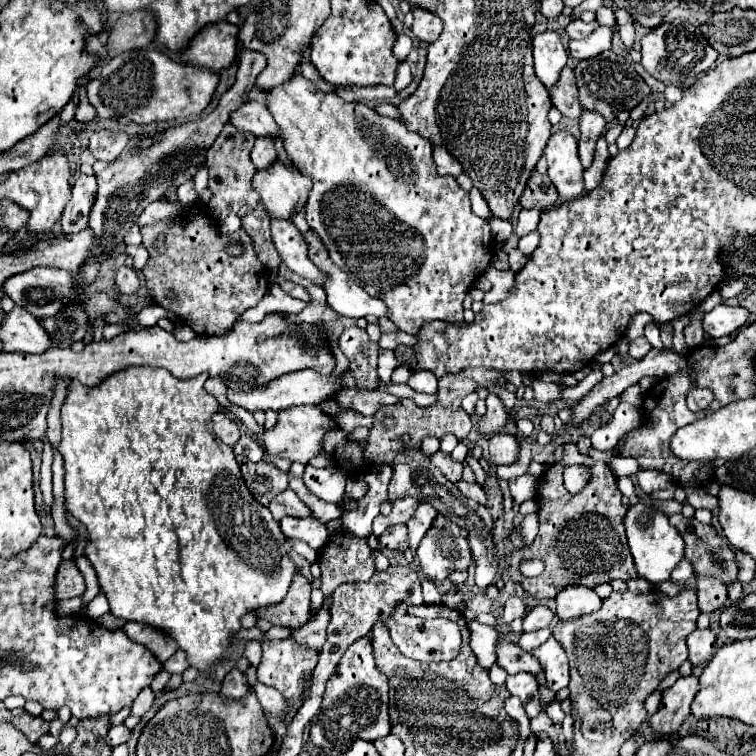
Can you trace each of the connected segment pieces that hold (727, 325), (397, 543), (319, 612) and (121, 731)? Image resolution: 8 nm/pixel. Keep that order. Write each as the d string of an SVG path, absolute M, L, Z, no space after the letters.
M718 305L712 311L704 313L702 317L702 329L712 339L732 335L738 331L748 319L748 311L744 307L730 307L730 305Z
M392 525L380 535L380 547L382 549L396 549L406 551L408 549L408 527L406 525Z
M316 609L316 613L308 619L304 627L294 631L290 639L294 639L298 645L308 647L308 649L322 649L326 641L326 627L330 623L330 611L326 609Z
M116 725L116 727L112 727L112 729L108 731L106 743L108 743L110 747L116 747L116 745L120 745L120 743L126 743L128 737L130 737L130 731L128 731L124 725Z

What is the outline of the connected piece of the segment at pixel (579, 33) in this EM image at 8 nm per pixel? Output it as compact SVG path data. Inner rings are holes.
M570 21L570 25L566 27L566 35L570 39L584 39L586 35L590 35L590 31L594 31L594 27L598 27L598 21L594 23L584 23L584 21Z

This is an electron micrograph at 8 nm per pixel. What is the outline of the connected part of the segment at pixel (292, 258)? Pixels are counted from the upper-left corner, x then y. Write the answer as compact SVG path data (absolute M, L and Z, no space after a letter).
M284 219L272 221L272 239L274 239L274 245L276 245L282 261L286 263L286 267L290 271L306 277L308 281L312 281L318 287L322 287L326 283L328 275L312 263L310 247L304 241L304 237L300 235L300 231L292 225L292 221L284 221Z

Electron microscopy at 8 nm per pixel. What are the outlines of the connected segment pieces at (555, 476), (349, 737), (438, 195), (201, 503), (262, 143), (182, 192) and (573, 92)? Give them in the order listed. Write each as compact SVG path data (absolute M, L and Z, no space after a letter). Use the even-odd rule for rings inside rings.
M572 445L568 451L572 463L584 463L594 469L594 479L590 479L588 487L578 495L570 495L562 483L562 471L566 467L566 455L560 463L554 463L550 471L546 471L538 481L536 499L540 503L540 531L534 543L524 551L514 551L510 557L510 575L512 581L520 583L524 591L532 593L536 599L556 597L566 585L584 585L596 587L600 583L608 583L612 579L630 579L638 577L634 571L634 561L628 549L626 531L624 531L624 517L626 507L622 505L622 493L618 489L616 475L606 463L592 463L588 455L580 455L578 449ZM598 491L602 493L598 499ZM520 559L540 559L544 561L546 569L536 579L524 577L518 567Z
M368 637L358 639L342 655L336 673L328 679L322 707L312 719L312 743L320 743L324 751L346 753L354 739L376 741L390 735L390 717L388 717L388 677L378 671L372 657L372 643Z
M294 73L294 79L290 79L290 83L284 83L282 87L274 87L274 89L276 91L266 93L268 95L268 111L274 115L274 121L282 127L282 135L286 135L286 151L290 151L294 165L298 167L298 171L304 173L304 177L312 179L312 183L314 183L312 191L310 191L310 199L306 203L306 221L308 221L310 229L320 237L322 245L328 249L328 255L334 261L334 265L338 265L348 275L350 281L354 281L356 285L366 289L368 295L382 299L388 305L390 319L396 323L396 327L400 331L406 331L410 335L418 335L422 325L428 321L434 321L434 319L452 321L452 323L462 321L462 313L464 313L462 301L464 301L468 289L478 281L478 277L486 271L486 267L490 265L490 259L492 259L490 223L488 223L488 219L476 217L472 213L468 193L464 189L460 189L460 185L456 183L454 177L450 177L450 175L440 177L436 173L430 141L418 133L408 131L400 121L378 115L372 107L368 107L364 103L346 103L334 93L318 91L300 73Z
M128 367L126 371L120 371L120 375L110 375L110 379L102 383L102 387L86 387L80 383L70 383L68 397L62 405L62 445L60 445L60 453L64 457L64 471L66 471L64 483L66 483L68 511L88 529L90 543L86 545L84 555L92 563L98 575L98 583L110 601L110 613L114 617L126 621L138 621L166 633L178 643L182 651L186 651L186 659L190 667L196 667L200 673L214 669L214 665L222 661L222 657L234 643L236 633L242 629L240 623L242 617L258 607L280 603L286 597L298 573L298 565L288 555L290 545L284 533L280 531L280 523L274 521L268 507L260 505L250 495L240 475L240 465L236 461L232 447L224 445L214 435L212 413L222 407L210 393L206 393L204 389L206 379L208 379L206 373L190 379L178 379L164 369Z
M258 137L252 149L252 163L256 165L258 171L268 169L270 165L274 165L274 159L278 159L274 155L274 143L270 143L270 139L262 139Z
M193 179L178 187L177 193L178 201L184 204L192 204L198 199L198 195L194 190Z
M564 67L562 71L562 81L558 81L558 87L554 87L554 91L550 91L552 95L552 105L558 107L562 111L562 115L578 121L584 107L578 101L578 87L576 87L576 77L574 77L574 69Z

